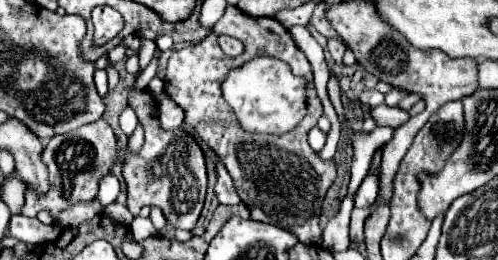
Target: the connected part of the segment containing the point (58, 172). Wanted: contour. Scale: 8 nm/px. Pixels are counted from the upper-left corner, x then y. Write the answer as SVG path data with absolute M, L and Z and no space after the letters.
M96 120L92 124L86 124L82 128L76 128L74 132L68 134L58 134L50 138L50 142L44 146L42 152L42 162L48 168L48 180L50 180L50 190L42 196L30 188L30 184L24 182L26 194L24 194L24 206L20 210L22 216L36 216L40 210L48 210L58 224L58 216L62 210L70 208L72 204L78 202L90 202L98 194L98 182L102 176L110 174L112 168L118 162L118 152L116 152L116 136L106 120Z

